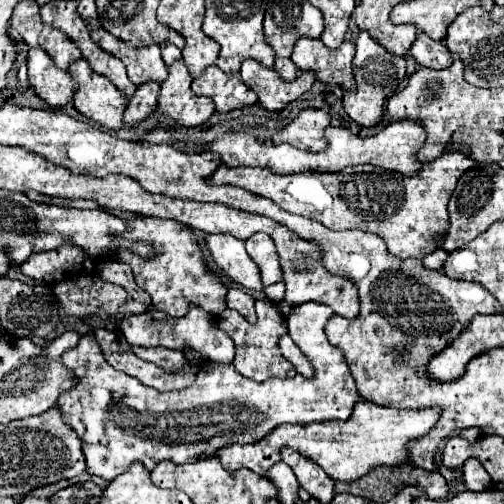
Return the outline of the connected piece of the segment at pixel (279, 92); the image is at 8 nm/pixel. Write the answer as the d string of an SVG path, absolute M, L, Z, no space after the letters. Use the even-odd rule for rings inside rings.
M246 59L242 63L240 77L258 95L258 103L266 111L282 111L288 103L306 93L316 81L312 71L304 71L296 77L296 81L286 83L276 75L274 69L266 69L254 59Z

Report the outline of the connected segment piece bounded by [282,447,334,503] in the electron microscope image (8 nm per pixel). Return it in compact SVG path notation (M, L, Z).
M282 449L282 461L294 471L300 487L304 487L314 499L322 503L330 503L334 497L334 481L320 469L316 463L308 461L294 449Z

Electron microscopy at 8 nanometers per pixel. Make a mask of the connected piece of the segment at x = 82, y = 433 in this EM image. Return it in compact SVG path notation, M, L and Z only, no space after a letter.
M304 303L294 307L286 319L288 335L316 367L312 379L296 375L256 383L236 373L232 365L208 361L200 367L200 375L196 375L192 387L170 393L150 389L110 367L94 333L84 333L80 343L62 355L64 367L78 377L78 385L64 391L56 407L64 415L64 423L82 439L86 471L112 481L134 461L140 461L148 471L160 461L192 463L204 455L210 457L216 449L230 443L258 443L282 423L346 421L352 415L354 403L362 397L356 391L344 355L326 339L324 325L332 315L334 311L326 305Z

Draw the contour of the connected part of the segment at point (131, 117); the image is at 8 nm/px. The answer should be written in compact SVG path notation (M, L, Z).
M144 83L136 89L134 97L128 101L126 113L124 113L124 127L132 129L138 123L142 123L158 105L158 83Z

